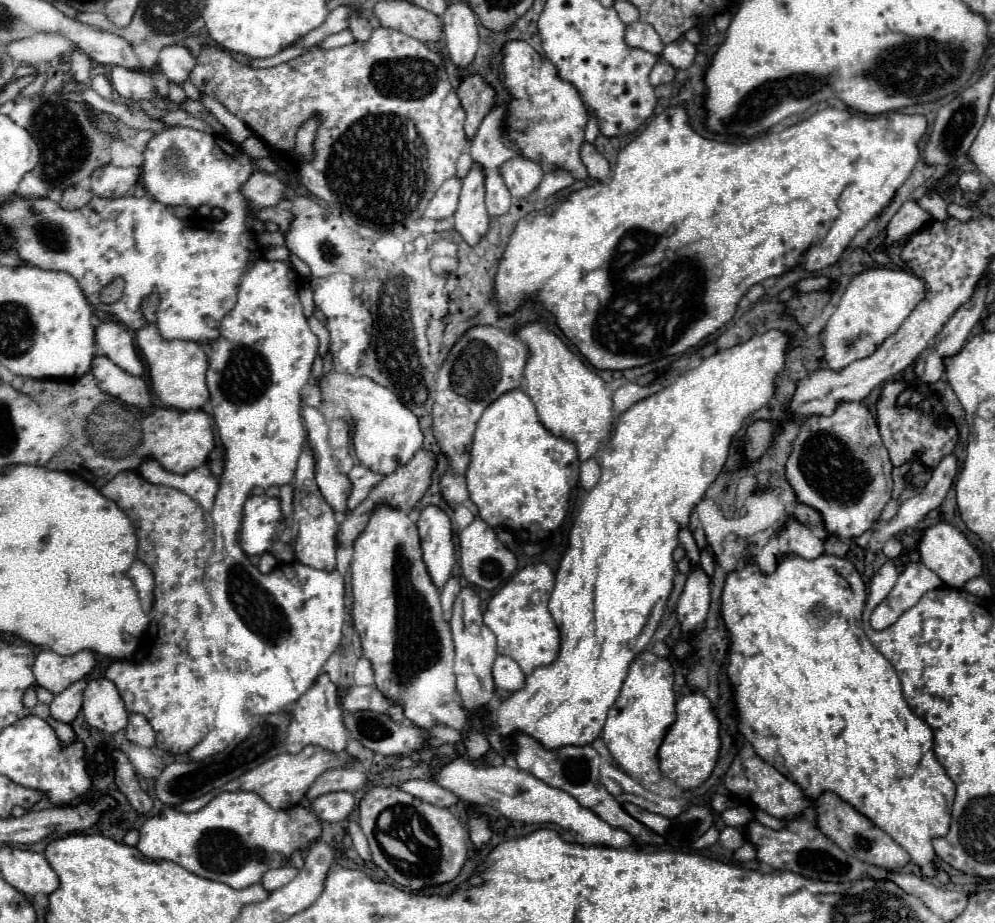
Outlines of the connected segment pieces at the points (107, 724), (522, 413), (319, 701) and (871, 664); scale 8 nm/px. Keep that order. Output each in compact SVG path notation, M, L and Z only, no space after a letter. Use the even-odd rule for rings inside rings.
M96 678L88 682L84 690L82 712L90 726L110 734L122 730L128 722L126 708L122 706L122 700L114 682L106 678Z
M510 390L484 410L476 426L466 470L468 494L478 506L478 516L494 528L508 526L504 530L512 532L518 544L542 540L566 516L580 463L572 442L552 436L542 426L530 396Z
M320 674L316 684L296 702L296 708L292 710L292 722L288 726L288 736L286 736L286 750L290 754L298 754L304 746L320 746L324 750L330 750L334 754L340 754L346 750L348 734L346 728L342 726L342 710L338 708L338 692L336 684L330 682L326 674Z
M786 554L778 560L778 566L772 574L762 574L758 564L746 564L742 570L734 570L726 576L724 582L724 592L722 592L722 622L730 634L730 646L728 646L728 680L732 684L732 698L734 698L734 716L738 720L738 730L742 736L754 746L758 756L766 762L770 762L780 774L786 774L792 782L796 782L808 798L818 798L822 790L832 790L836 792L842 800L850 802L860 814L870 818L878 828L886 830L916 862L926 876L934 876L936 866L932 864L934 860L934 848L932 848L932 838L944 836L950 826L950 810L954 802L954 782L946 776L944 768L936 760L934 754L934 736L932 728L918 718L906 704L902 696L902 686L896 670L892 664L872 646L872 642L866 638L862 630L862 610L866 602L866 586L856 566L850 560L832 556L832 554L822 554L814 560L800 558L798 554Z

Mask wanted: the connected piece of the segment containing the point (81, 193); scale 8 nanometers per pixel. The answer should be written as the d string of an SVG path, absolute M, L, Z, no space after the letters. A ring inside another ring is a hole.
M70 186L64 190L64 196L60 200L60 206L66 210L78 210L82 206L86 206L92 198L92 192L82 188L82 186Z

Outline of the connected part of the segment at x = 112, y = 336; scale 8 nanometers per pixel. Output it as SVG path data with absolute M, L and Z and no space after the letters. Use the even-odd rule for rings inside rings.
M104 322L96 328L96 348L98 354L110 358L116 366L126 370L132 376L144 374L144 364L138 358L134 338L118 322Z

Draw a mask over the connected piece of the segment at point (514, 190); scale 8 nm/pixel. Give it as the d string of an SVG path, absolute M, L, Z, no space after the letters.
M510 158L508 162L502 164L500 174L504 178L506 188L516 198L524 198L530 192L534 192L544 176L540 164L530 162L526 158Z

